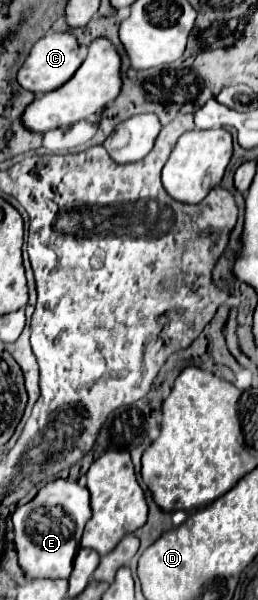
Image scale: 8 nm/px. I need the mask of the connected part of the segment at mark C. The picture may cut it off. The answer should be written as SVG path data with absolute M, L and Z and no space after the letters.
M49 32L45 34L29 52L25 64L21 66L21 70L17 72L17 82L33 92L33 94L45 94L45 92L51 92L51 90L57 90L59 86L63 86L73 74L75 70L81 66L81 56L79 56L79 44L75 40L73 34L69 32Z

